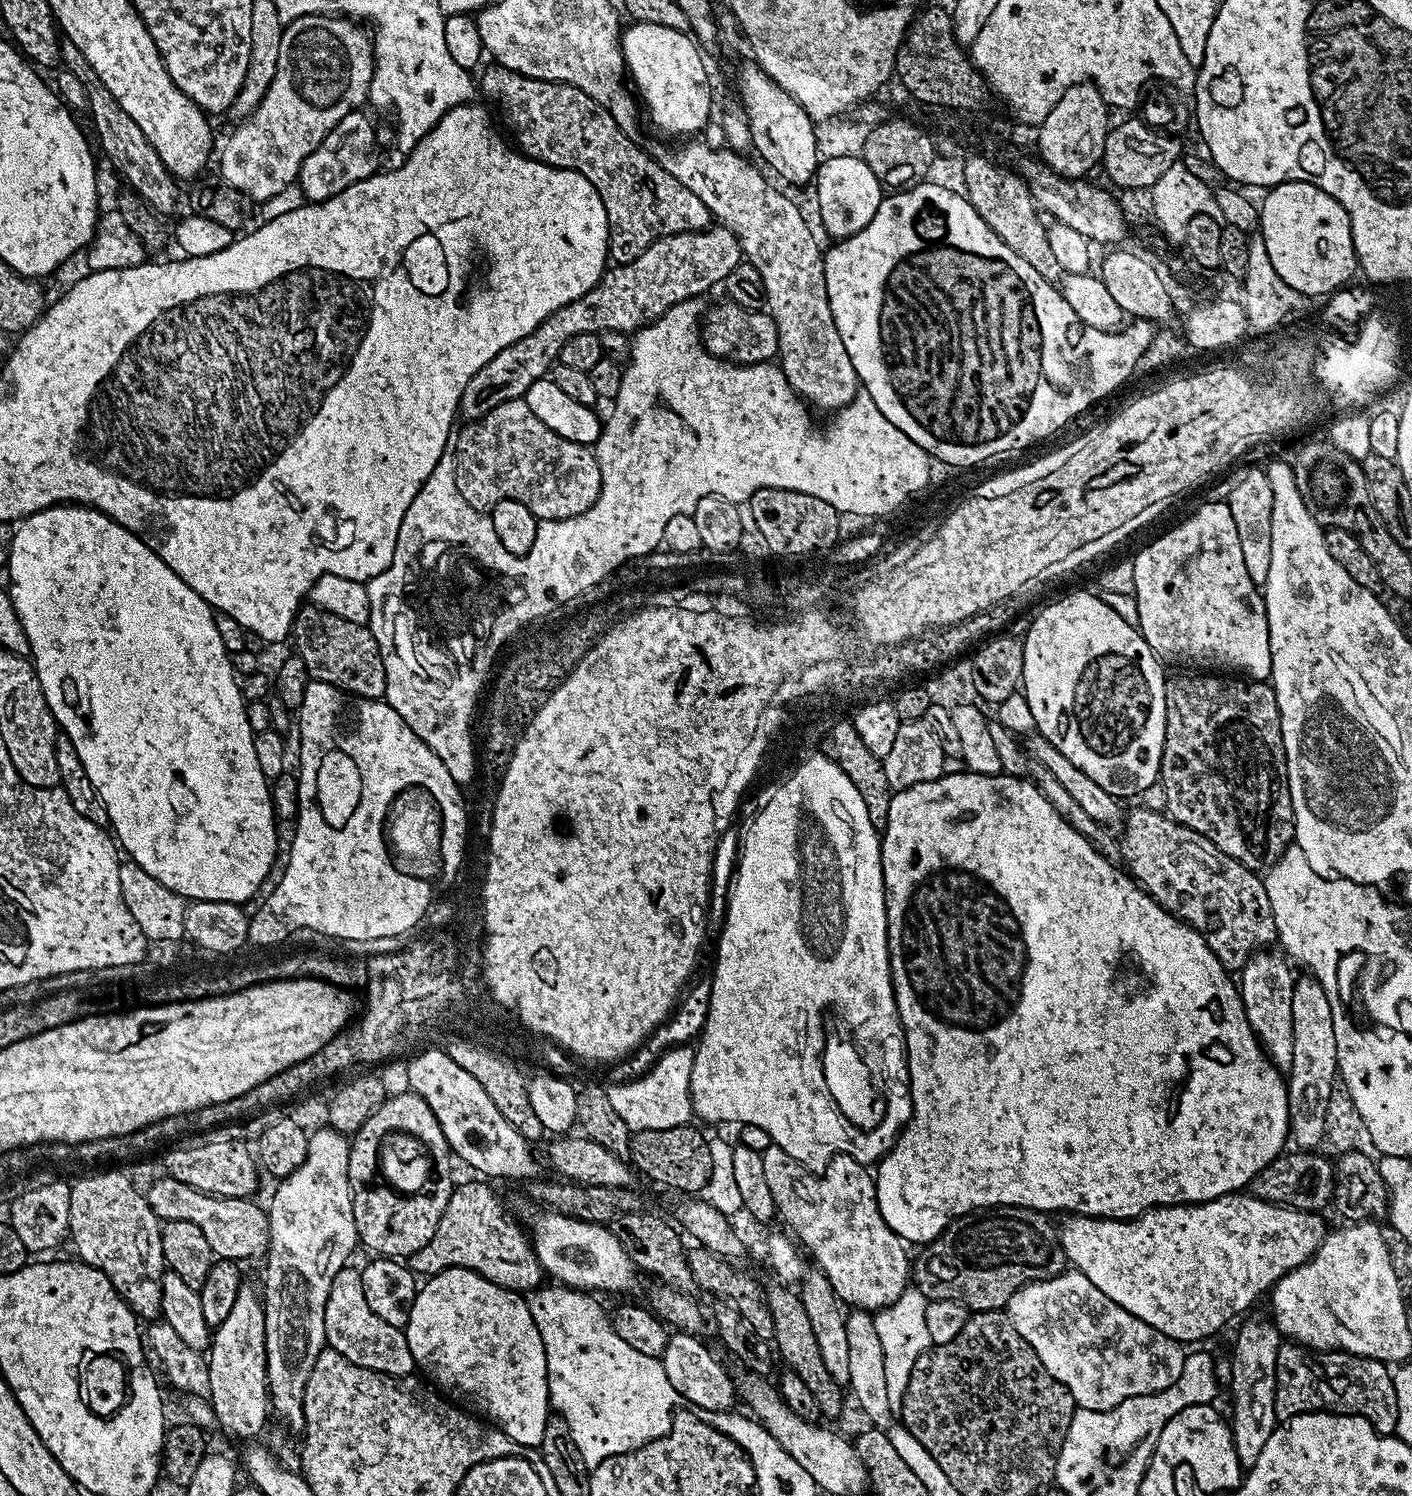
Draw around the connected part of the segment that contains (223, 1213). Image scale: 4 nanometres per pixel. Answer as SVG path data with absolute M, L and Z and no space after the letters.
M167 1174L161 1180L153 1182L146 1188L148 1204L161 1221L177 1220L178 1222L194 1222L202 1234L206 1234L206 1242L210 1242L213 1257L233 1262L245 1262L255 1256L263 1257L268 1250L268 1214L263 1207L259 1208L252 1198L226 1198L211 1196L205 1192L194 1190L194 1186L186 1186L186 1182L178 1182Z

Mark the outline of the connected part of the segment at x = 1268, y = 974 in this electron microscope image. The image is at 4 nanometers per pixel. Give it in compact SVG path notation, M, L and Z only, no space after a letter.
M1272 950L1253 952L1252 957L1246 961L1243 968L1239 969L1238 987L1246 1010L1246 1018L1254 1030L1254 1034L1260 1039L1260 1045L1267 1052L1268 1059L1277 1068L1287 1070L1291 1068L1294 1058L1294 1014L1292 1014L1292 1008L1296 976L1294 971L1292 972L1293 965L1279 951L1276 951L1277 953L1268 951Z

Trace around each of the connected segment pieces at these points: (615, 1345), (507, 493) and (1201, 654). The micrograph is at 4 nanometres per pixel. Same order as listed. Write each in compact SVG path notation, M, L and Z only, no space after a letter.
M541 1286L527 1293L530 1318L542 1334L546 1354L548 1394L553 1409L566 1422L570 1438L589 1469L596 1468L606 1458L638 1450L652 1440L662 1438L670 1430L678 1408L678 1397L670 1378L666 1378L663 1363L655 1356L641 1354L626 1346L626 1341L614 1334L612 1317L599 1304L595 1295L567 1286Z
M523 398L502 402L502 406L494 406L494 410L487 412L481 420L465 423L463 426L465 428L461 430L460 437L458 432L454 440L454 463L456 485L462 498L466 498L470 506L491 510L503 499L513 499L515 502L522 502L539 521L565 520L590 510L590 506L594 506L594 502L600 496L600 471L595 451L589 445L570 442L554 434L550 426L534 418L534 410L526 406Z
M1227 502L1202 505L1189 520L1146 545L1134 556L1132 565L1140 635L1157 657L1176 664L1193 664L1196 670L1219 670L1261 682L1271 677L1268 619L1264 617L1257 585L1253 584L1250 574L1246 574L1242 546L1238 546L1238 529L1234 527Z

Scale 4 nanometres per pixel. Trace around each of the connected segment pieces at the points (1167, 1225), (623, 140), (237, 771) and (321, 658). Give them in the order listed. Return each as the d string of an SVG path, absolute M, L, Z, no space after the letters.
M1229 1194L1200 1204L1166 1204L1150 1208L1135 1220L1107 1220L1101 1216L1068 1214L1058 1231L1064 1259L1079 1270L1122 1310L1142 1318L1154 1330L1177 1342L1204 1340L1227 1320L1244 1312L1287 1272L1302 1266L1316 1253L1326 1235L1319 1211L1271 1204L1251 1194Z
M491 66L478 76L478 88L484 91L485 101L493 100L500 107L508 128L512 131L515 147L543 164L555 168L569 168L582 174L602 198L608 219L608 255L617 265L630 262L642 254L655 240L673 236L679 232L695 232L709 227L710 213L707 206L694 194L686 190L678 178L674 178L655 159L652 160L632 141L629 133L622 131L618 122L598 102L594 102L573 84L557 84L554 80L535 80L508 68Z
M53 504L19 521L12 534L6 571L12 579L12 605L26 630L30 656L46 694L46 702L59 731L74 742L74 750L78 750L78 758L82 758L82 766L86 766L86 774L108 812L111 831L119 847L128 851L127 859L142 866L150 878L162 882L162 886L174 890L185 901L209 900L236 904L234 864L238 864L238 844L278 844L278 821L272 809L270 781L258 766L250 722L230 724L230 730L164 730L164 682L168 688L242 688L238 674L232 669L231 655L226 646L222 646L222 637L218 635L214 609L197 592L190 590L190 586L186 586L186 582L182 582L182 578L178 578L178 574L174 574L174 570L170 570L170 566L166 566L166 562L162 562L162 558L158 558L150 546L146 546L146 542L98 509L79 504Z
M304 606L296 613L290 640L296 643L295 655L306 662L311 679L332 684L341 692L349 696L360 696L363 700L383 697L386 670L371 628L358 622L346 622L346 618L338 618L338 614L330 614L321 608Z

